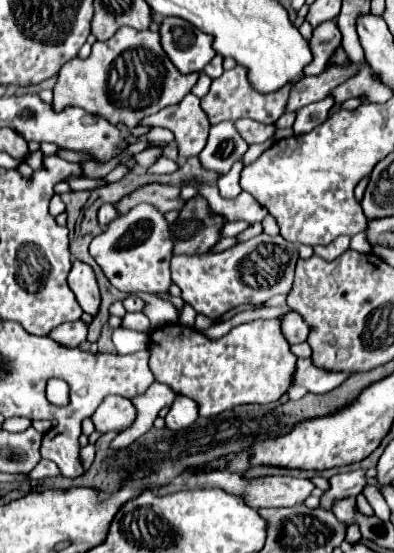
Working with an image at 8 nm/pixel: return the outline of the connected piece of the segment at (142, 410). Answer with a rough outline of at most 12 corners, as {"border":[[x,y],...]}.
{"border":[[155,381],[132,399],[136,423],[110,447],[126,449],[152,429],[162,407],[176,397],[172,387]]}

